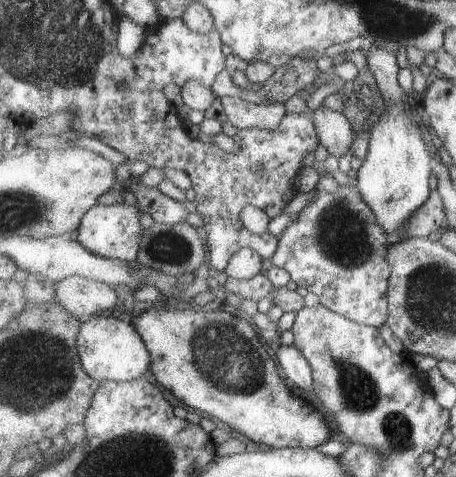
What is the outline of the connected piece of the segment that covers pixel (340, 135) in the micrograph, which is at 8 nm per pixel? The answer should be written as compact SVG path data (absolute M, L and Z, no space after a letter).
M319 106L315 111L316 130L320 136L320 143L330 156L337 159L352 153L353 128L347 116L341 112Z

